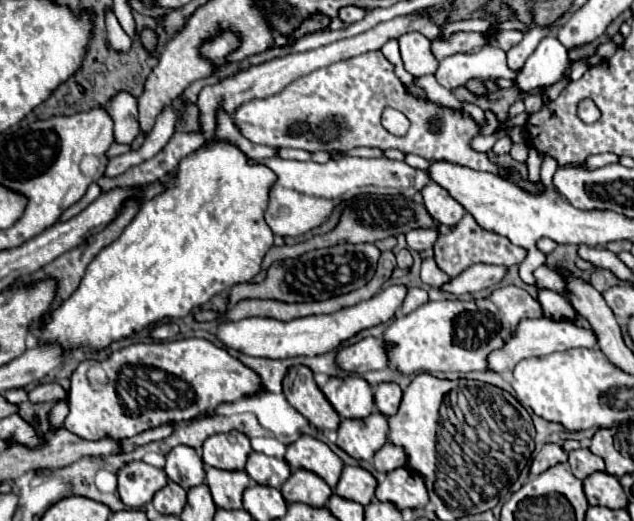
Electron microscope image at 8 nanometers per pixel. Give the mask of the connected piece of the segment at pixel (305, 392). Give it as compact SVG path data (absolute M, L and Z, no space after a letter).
M293 366L293 370L287 372L283 380L283 392L287 402L299 410L315 428L337 430L341 418L335 408L327 404L327 398L315 384L309 366Z

